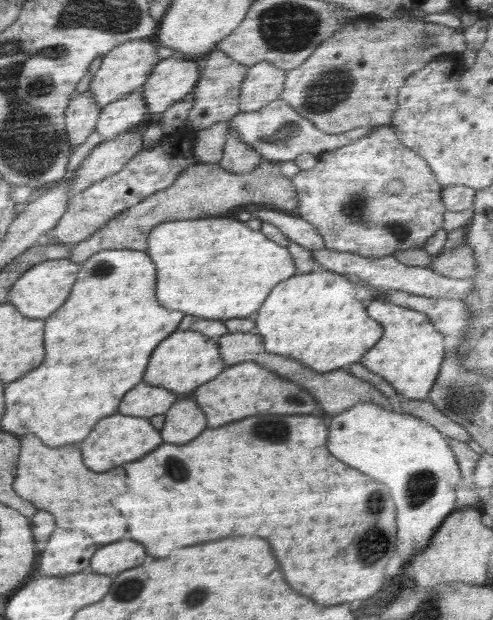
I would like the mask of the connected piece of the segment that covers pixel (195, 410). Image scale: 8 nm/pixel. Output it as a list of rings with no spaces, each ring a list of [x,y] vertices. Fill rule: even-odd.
[[[182,399],[166,411],[162,439],[166,443],[188,443],[206,429],[206,417],[194,399]]]

